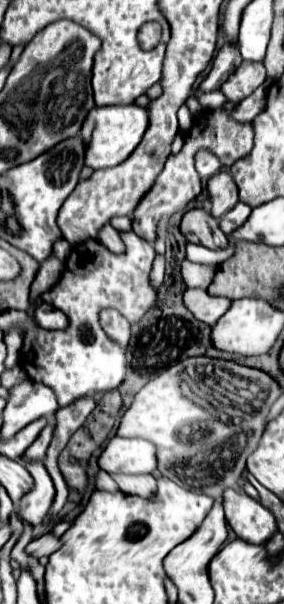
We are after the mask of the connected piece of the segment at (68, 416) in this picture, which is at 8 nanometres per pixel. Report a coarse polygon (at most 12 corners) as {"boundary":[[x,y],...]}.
{"boundary":[[83,396],[55,412],[55,432],[43,460],[53,478],[55,516],[67,500],[67,484],[57,468],[59,452],[95,408]]}

